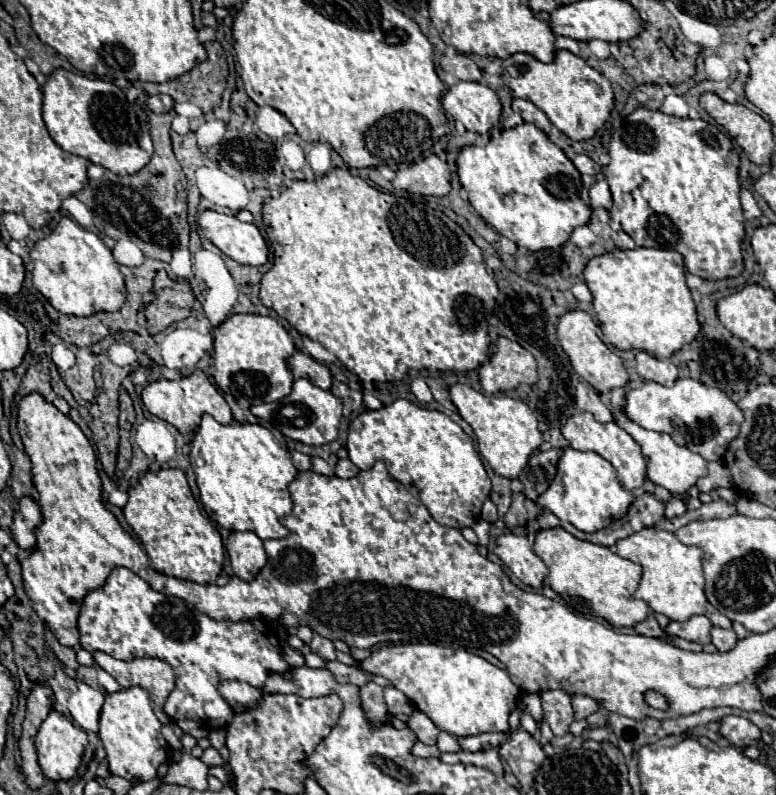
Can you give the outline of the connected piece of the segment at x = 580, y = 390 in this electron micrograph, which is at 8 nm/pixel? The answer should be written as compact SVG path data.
M580 381L578 387L576 387L576 405L578 405L580 411L592 413L600 423L608 423L612 419L610 409L600 401L594 387L586 381Z

